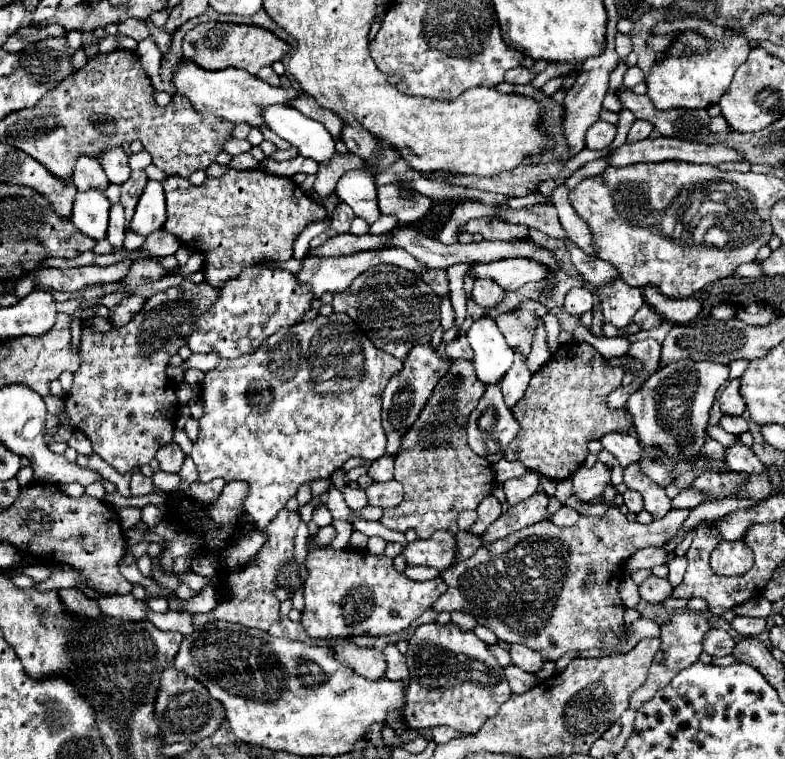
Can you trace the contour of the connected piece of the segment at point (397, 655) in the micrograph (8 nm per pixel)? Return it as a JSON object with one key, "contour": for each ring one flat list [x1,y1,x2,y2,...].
{"contour":[[388,645,384,649,384,655,388,659,388,669,386,669,386,677,390,681,402,681,404,685,408,685,408,667,406,667,406,657,398,651,396,645]]}

